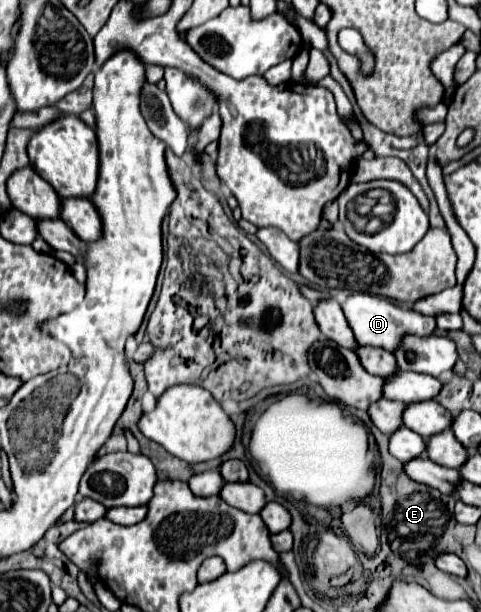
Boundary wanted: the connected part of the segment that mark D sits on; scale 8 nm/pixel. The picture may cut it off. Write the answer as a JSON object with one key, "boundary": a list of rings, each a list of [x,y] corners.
{"boundary":[[[353,292],[342,303],[342,311],[346,315],[350,329],[354,331],[358,345],[372,345],[372,347],[382,347],[388,351],[394,351],[400,345],[402,335],[406,335],[406,333],[426,337],[426,335],[432,335],[432,331],[436,329],[436,317],[426,317],[422,313],[402,309],[396,303],[390,303],[386,299],[380,299],[376,295],[368,295],[368,293]]]}

